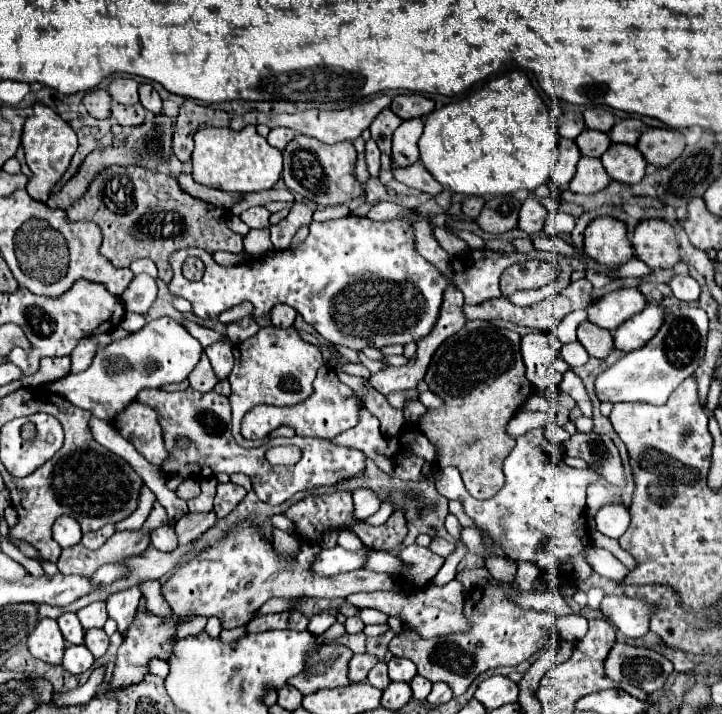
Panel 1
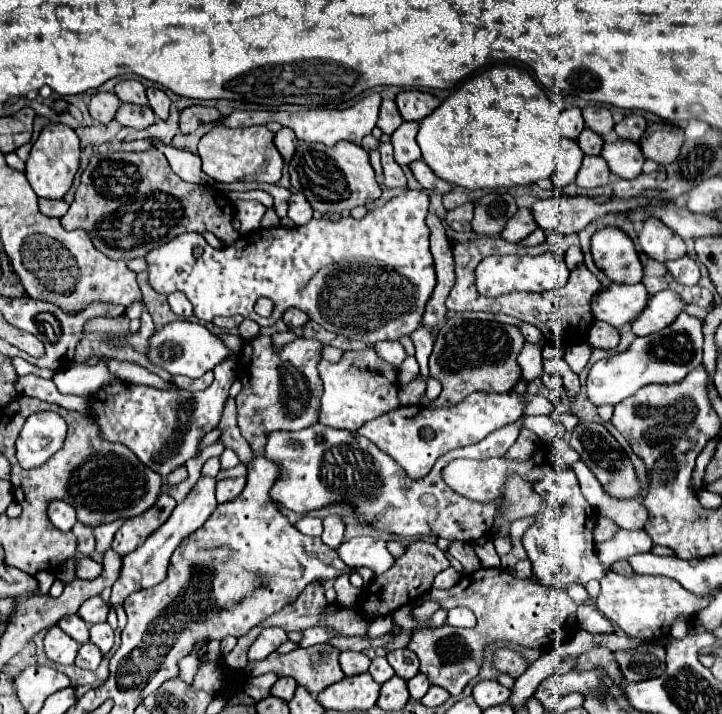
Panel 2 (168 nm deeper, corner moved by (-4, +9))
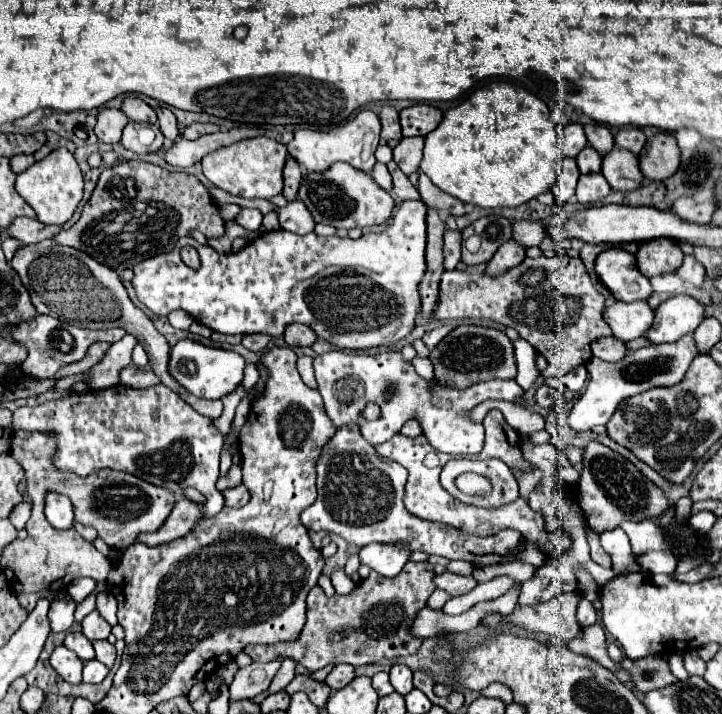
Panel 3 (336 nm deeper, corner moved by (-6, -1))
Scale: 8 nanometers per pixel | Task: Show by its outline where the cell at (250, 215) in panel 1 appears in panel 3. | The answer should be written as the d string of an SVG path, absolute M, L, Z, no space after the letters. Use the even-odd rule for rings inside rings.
M244 208L244 210L236 216L236 222L238 222L240 226L244 226L246 230L258 230L260 224L262 224L262 212L260 212L260 210Z

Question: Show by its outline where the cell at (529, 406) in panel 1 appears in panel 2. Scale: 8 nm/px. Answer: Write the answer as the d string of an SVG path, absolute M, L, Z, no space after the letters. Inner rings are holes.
M474 392L472 396L450 408L422 408L418 404L400 406L396 412L380 416L380 420L364 424L364 428L360 428L360 434L374 442L380 450L392 454L392 458L406 470L408 478L420 480L428 476L440 454L468 444L476 444L490 432L516 422L520 416L522 394L516 396L516 392L508 394Z

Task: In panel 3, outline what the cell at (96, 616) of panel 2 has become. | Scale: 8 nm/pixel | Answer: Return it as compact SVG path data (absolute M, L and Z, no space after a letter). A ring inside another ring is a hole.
M98 610L90 612L84 620L82 620L82 632L88 640L104 640L110 636L110 630L112 626L98 614Z

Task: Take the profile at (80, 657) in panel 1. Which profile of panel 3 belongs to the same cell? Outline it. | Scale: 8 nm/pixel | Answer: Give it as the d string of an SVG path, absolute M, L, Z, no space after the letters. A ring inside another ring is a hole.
M96 658L84 662L84 682L98 684L106 678L106 674L108 674L108 668L102 662L98 662Z

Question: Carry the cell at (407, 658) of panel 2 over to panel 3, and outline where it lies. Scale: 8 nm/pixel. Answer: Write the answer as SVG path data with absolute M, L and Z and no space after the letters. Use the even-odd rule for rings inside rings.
M394 664L390 670L390 682L396 692L406 696L414 686L412 686L412 670L406 664Z

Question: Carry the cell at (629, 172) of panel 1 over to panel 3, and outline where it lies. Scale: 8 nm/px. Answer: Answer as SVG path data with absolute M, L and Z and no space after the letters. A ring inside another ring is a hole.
M612 148L602 158L602 174L612 190L636 190L644 180L638 166L638 156L622 148Z

